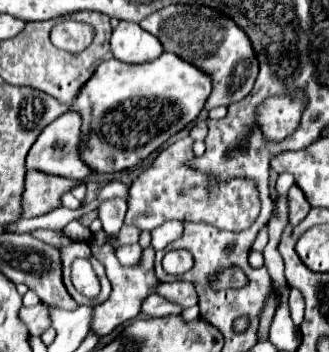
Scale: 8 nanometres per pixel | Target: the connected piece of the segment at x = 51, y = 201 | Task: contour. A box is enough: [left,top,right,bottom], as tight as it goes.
[22,170,76,218]

